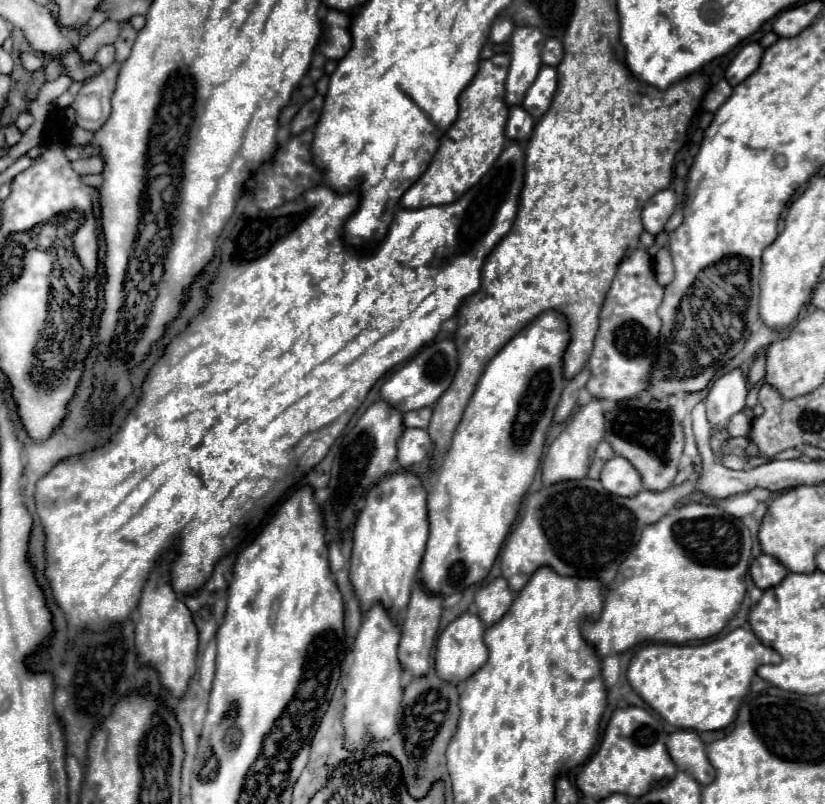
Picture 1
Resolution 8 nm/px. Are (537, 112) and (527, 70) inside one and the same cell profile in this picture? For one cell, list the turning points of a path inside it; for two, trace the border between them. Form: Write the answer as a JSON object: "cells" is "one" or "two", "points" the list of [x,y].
{"cells":"two","points":[[522,104],[524,102],[528,89],[536,80],[536,77],[538,76],[538,73],[540,72],[540,69],[542,68],[543,64]]}

